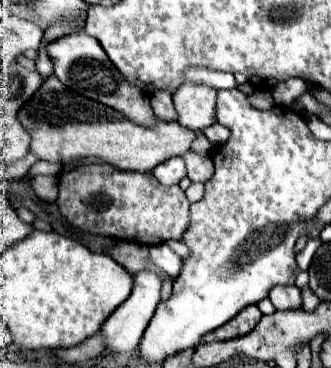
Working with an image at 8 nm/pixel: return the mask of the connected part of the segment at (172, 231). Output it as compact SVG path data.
M87 164L61 176L57 206L63 218L83 232L145 246L181 240L191 220L189 200L177 184L163 186L153 180L151 172L117 172L111 170L109 164Z

